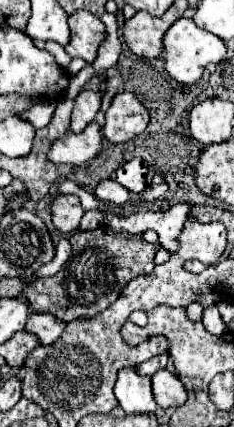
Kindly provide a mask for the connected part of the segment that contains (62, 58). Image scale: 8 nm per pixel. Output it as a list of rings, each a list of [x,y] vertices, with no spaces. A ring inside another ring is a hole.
[[[34,41],[34,45],[36,47],[40,47],[40,49],[46,49],[46,51],[50,51],[52,55],[54,55],[54,59],[56,59],[56,63],[62,67],[62,69],[68,69],[68,65],[70,65],[70,57],[68,57],[68,53],[64,51],[64,47],[58,47],[56,43],[52,43],[52,41]]]

